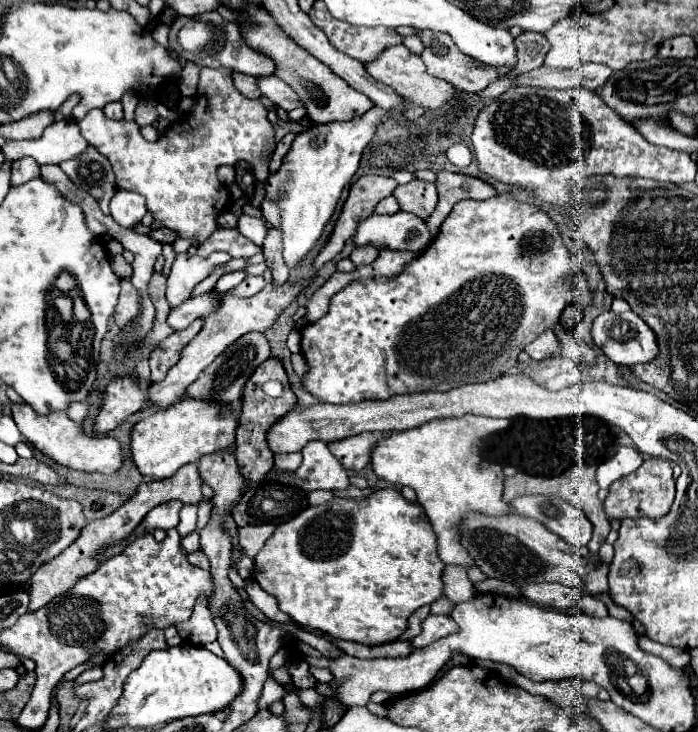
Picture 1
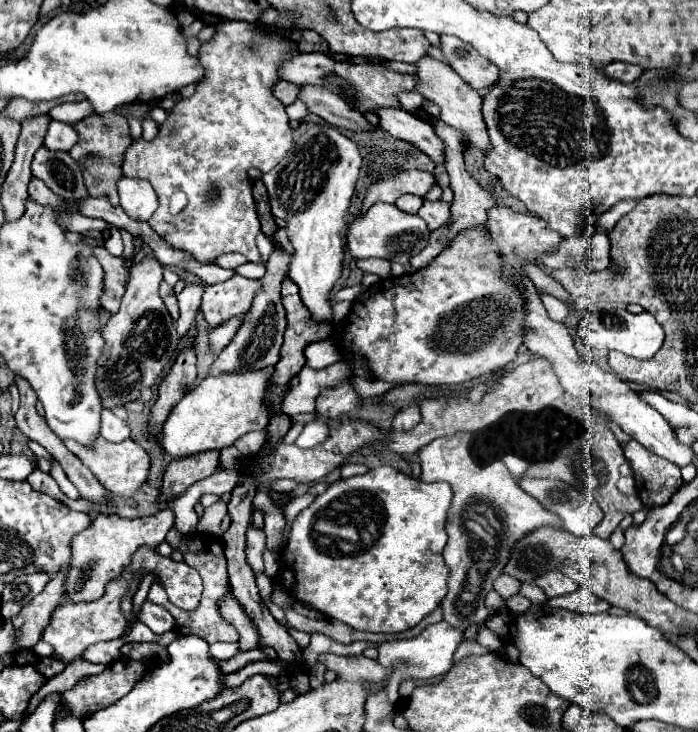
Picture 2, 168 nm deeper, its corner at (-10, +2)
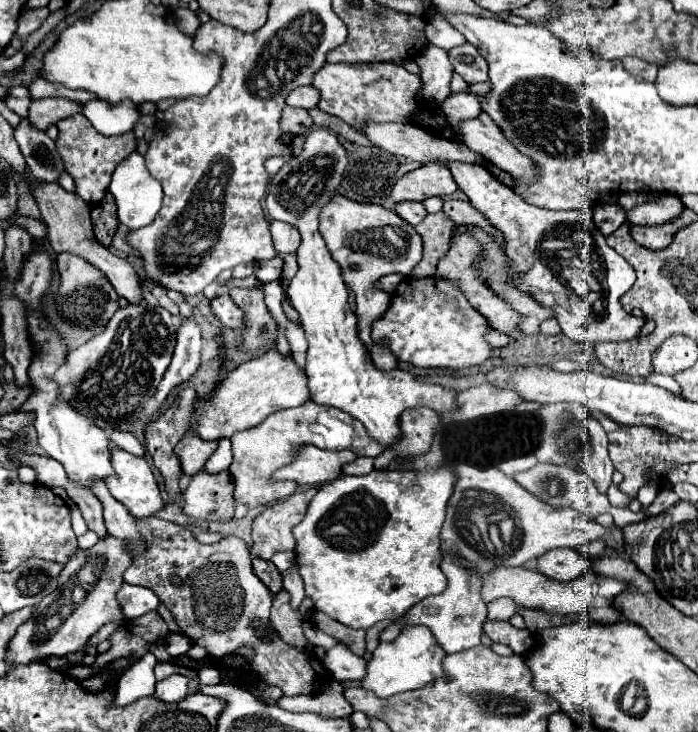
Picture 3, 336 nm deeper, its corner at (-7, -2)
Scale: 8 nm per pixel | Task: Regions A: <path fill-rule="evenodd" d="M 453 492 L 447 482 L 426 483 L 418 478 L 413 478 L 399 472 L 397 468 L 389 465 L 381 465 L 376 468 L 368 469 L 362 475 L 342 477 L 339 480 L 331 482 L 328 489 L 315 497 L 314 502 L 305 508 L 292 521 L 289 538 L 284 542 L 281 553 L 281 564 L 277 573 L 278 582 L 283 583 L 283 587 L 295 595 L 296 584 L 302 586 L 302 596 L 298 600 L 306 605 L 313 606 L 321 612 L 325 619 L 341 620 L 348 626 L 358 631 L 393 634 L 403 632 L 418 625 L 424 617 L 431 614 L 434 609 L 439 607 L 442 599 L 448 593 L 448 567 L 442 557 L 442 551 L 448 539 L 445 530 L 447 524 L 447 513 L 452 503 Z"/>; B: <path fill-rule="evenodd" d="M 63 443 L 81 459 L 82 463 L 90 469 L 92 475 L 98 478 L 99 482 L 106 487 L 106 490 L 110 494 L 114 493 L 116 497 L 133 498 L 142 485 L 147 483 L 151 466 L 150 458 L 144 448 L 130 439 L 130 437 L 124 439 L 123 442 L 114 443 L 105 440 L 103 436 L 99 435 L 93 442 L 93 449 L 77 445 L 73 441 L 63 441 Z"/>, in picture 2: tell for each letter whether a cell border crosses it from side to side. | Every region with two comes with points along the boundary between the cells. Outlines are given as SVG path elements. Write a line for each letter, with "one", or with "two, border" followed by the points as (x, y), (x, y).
A: one
B: one

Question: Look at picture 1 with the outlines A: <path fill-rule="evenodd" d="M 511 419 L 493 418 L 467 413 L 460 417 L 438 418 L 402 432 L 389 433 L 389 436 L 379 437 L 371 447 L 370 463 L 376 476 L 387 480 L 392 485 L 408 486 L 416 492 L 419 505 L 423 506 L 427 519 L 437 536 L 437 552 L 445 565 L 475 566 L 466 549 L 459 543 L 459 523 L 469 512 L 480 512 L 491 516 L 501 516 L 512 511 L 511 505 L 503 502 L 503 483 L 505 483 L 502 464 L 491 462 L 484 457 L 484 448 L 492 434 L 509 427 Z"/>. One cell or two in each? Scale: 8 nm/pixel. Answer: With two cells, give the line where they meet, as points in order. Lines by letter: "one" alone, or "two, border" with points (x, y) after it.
A: one

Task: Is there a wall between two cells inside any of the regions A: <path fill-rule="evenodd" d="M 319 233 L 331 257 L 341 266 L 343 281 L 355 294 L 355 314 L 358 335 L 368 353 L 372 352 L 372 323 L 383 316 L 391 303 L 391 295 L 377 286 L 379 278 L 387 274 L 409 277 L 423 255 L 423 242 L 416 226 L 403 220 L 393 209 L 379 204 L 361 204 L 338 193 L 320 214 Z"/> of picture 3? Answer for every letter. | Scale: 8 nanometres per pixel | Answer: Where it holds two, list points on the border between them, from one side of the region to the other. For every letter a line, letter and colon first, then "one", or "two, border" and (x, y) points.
A: one

